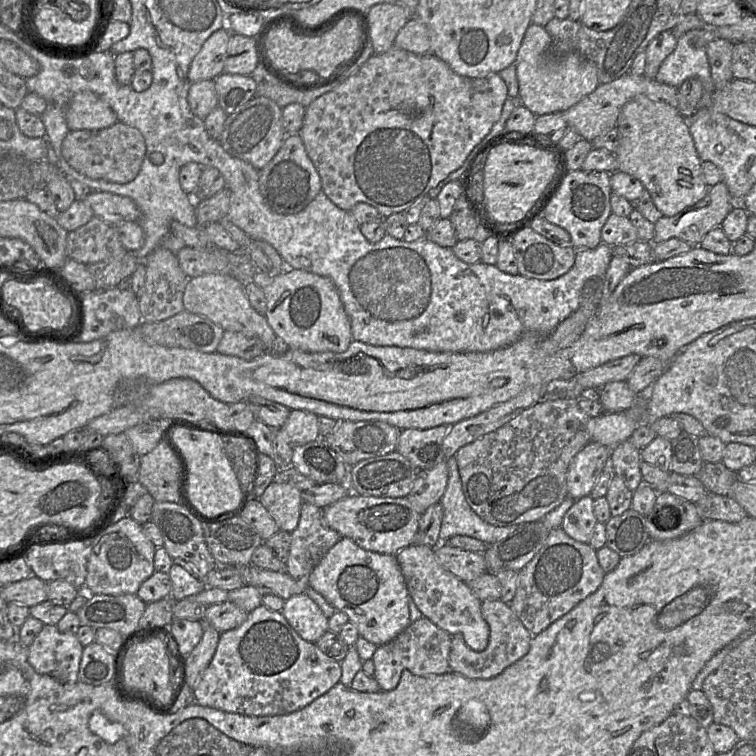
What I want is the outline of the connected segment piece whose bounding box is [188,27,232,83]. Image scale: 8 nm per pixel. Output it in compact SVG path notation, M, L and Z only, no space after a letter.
M223 27L209 36L190 64L188 70L190 83L215 80L224 73L224 63L231 34L232 32L227 27Z

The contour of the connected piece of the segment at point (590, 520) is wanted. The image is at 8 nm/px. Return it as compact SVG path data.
M590 495L577 499L563 517L560 528L578 542L589 543L598 522L593 512L593 502Z

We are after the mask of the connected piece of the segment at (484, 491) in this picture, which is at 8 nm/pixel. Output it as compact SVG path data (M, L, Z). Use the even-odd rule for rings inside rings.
M577 399L540 401L497 430L461 447L454 457L463 493L471 509L493 526L509 527L541 520L568 495L566 479L570 462L591 441L587 429L589 419L590 416L579 408Z

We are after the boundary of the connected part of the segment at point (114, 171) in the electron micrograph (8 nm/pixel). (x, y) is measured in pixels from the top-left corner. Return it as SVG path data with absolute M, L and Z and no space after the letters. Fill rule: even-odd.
M116 122L101 130L69 131L62 142L61 153L71 167L86 177L126 184L138 175L145 157L146 144L138 129Z

